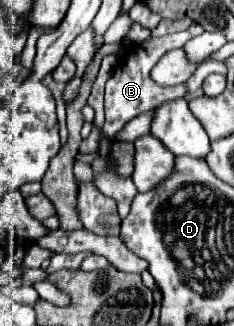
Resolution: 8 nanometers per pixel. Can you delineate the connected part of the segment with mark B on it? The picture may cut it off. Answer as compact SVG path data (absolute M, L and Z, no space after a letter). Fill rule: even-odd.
M192 24L188 30L184 32L176 32L176 34L168 34L162 38L148 38L144 42L140 42L138 46L134 46L122 60L122 66L118 66L118 72L112 74L112 78L106 82L106 122L102 132L112 138L118 130L124 128L126 122L130 122L132 118L136 118L142 112L154 110L160 104L164 104L164 100L172 100L172 98L184 98L186 96L186 84L178 84L178 86L158 86L152 78L150 78L150 70L154 68L154 64L160 60L160 56L164 56L164 52L172 50L172 48L182 48L190 38L202 34L204 28L200 24Z

